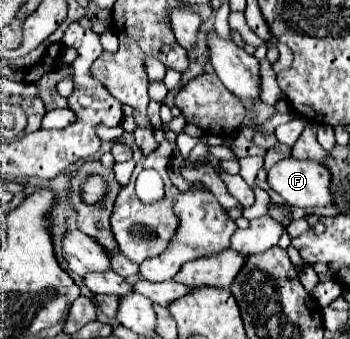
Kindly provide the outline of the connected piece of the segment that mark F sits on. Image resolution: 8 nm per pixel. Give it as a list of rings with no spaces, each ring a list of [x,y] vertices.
[[[284,158],[268,170],[270,188],[292,206],[328,206],[332,194],[328,190],[326,166],[312,160]]]

